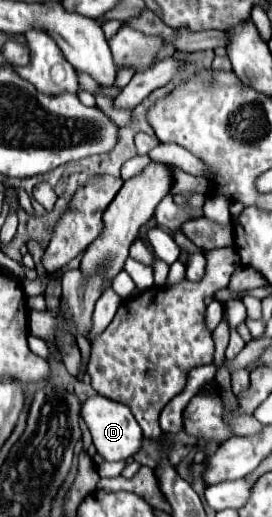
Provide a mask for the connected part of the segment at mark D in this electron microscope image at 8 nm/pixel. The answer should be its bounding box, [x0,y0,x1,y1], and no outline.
[81,395,143,461]

